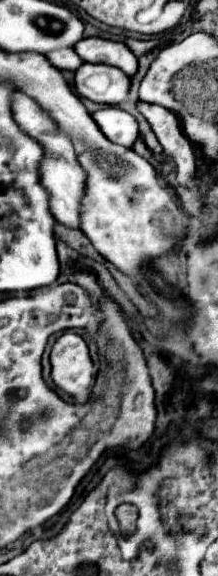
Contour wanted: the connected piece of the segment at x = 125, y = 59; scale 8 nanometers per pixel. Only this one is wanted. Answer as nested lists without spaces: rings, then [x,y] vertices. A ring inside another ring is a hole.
[[[100,37],[80,39],[74,45],[78,57],[86,63],[106,63],[122,69],[128,77],[132,77],[138,69],[138,61],[134,53],[120,41],[106,41]]]

